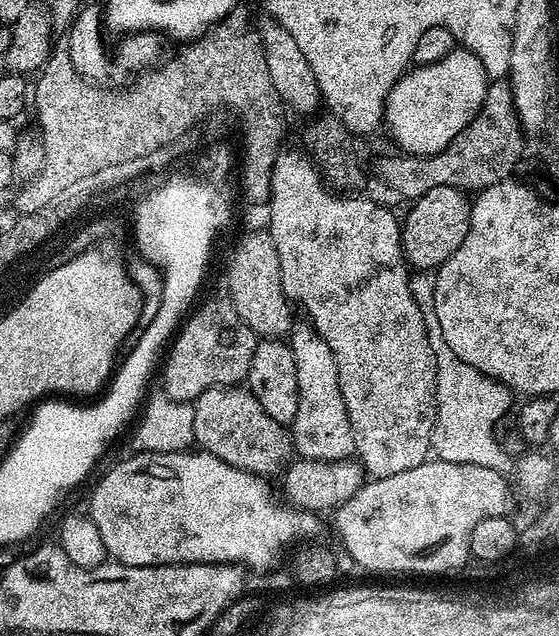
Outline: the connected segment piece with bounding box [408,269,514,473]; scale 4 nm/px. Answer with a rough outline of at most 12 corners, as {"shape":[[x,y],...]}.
{"shape":[[433,269],[408,279],[435,356],[433,455],[507,473],[510,388],[462,363],[435,313]]}

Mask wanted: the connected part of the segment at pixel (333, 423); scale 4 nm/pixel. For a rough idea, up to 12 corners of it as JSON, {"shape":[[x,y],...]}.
{"shape":[[307,322],[290,343],[306,460],[349,459],[356,443],[334,353]]}

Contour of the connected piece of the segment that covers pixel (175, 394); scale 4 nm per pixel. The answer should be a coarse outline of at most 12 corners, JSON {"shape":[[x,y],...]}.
{"shape":[[231,299],[183,321],[163,395],[194,402],[247,381],[258,337]]}

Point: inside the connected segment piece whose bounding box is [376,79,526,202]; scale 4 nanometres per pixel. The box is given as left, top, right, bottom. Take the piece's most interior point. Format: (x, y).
(486, 152)

